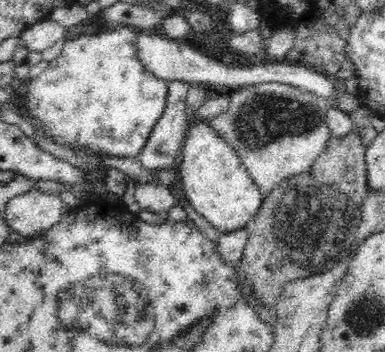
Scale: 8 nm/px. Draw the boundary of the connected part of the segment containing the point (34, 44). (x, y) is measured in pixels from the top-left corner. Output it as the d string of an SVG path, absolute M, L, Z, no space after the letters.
M49 18L34 24L20 36L20 44L29 52L43 53L67 37L66 28Z

